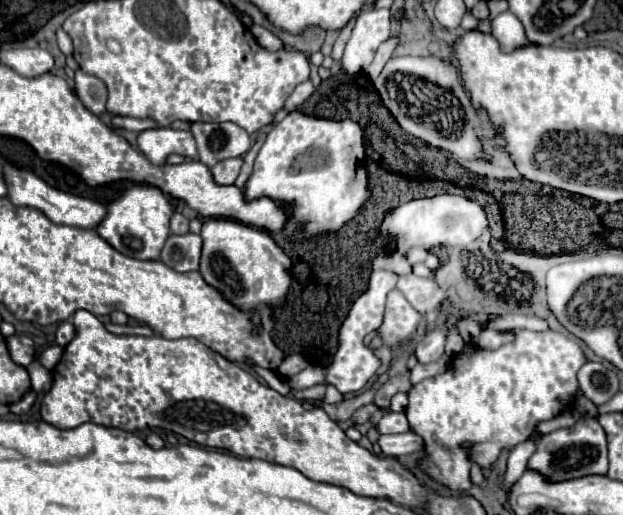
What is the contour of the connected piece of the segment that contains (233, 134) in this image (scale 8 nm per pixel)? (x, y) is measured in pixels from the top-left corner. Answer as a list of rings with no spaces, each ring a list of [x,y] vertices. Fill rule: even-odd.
[[[194,122],[190,132],[194,134],[194,140],[198,144],[200,162],[204,162],[208,168],[228,158],[240,158],[252,146],[250,134],[232,122]]]

